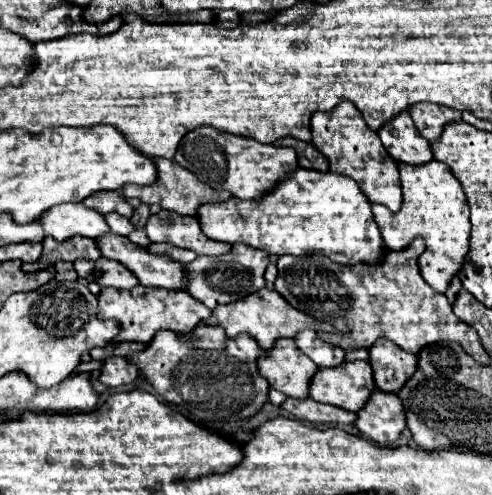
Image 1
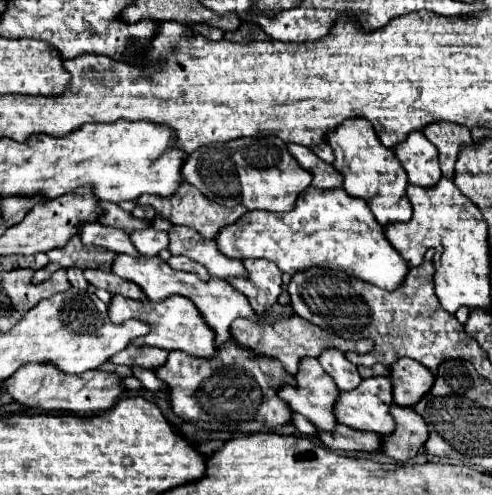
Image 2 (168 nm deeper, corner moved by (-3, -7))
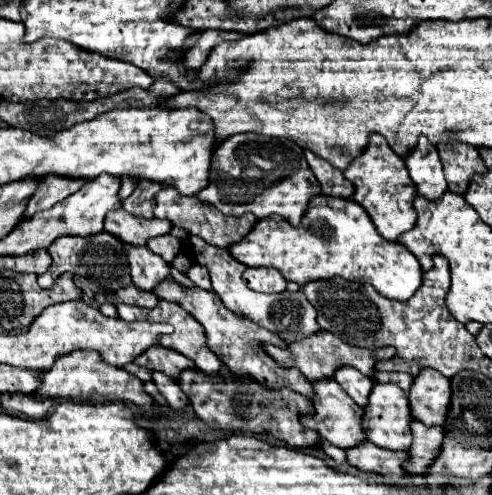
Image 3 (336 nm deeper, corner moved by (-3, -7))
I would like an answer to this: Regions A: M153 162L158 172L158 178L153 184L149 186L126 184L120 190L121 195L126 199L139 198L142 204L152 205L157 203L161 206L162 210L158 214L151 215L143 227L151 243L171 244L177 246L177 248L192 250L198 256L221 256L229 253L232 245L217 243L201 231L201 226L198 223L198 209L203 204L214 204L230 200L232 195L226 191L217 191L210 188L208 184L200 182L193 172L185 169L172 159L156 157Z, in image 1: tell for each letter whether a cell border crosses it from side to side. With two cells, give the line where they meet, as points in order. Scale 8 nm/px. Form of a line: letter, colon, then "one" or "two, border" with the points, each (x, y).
A: two, border (162, 210), (167, 209), (181, 215), (197, 217)

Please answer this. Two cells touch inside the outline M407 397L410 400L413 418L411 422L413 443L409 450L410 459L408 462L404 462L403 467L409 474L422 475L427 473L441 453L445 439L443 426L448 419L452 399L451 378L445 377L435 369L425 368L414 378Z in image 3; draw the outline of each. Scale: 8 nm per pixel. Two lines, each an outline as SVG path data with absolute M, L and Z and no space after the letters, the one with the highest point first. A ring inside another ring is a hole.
M425 368L414 378L407 397L413 420L428 427L444 426L451 406L451 378Z
M412 420L413 443L409 450L410 459L404 462L404 470L409 474L427 473L439 457L445 439L443 426L428 427L420 421Z

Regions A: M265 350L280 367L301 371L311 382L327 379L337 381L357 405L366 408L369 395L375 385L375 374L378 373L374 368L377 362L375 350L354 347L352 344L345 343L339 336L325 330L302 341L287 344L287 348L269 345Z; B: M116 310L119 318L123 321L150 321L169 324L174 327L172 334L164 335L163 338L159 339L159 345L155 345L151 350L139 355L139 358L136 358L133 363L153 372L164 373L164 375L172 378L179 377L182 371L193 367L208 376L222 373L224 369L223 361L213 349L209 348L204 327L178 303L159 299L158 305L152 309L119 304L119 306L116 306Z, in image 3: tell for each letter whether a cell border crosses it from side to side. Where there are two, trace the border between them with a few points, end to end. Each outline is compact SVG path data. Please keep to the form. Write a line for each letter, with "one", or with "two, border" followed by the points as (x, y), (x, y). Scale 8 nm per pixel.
A: two, border (333, 378), (333, 374), (337, 369), (348, 365), (354, 366), (373, 381)
B: two, border (159, 344), (180, 352), (194, 366)

